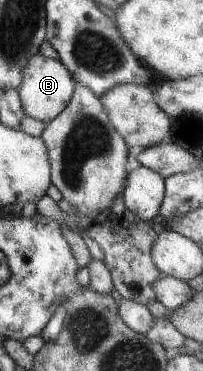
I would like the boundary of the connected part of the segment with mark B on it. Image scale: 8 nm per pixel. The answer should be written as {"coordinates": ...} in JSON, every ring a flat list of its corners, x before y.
{"coordinates":[[38,54,32,58,26,69,25,80,24,84,21,85,20,93,28,116,47,125,68,109,76,89,77,82,73,78,72,70,69,70,61,58,51,59]]}

